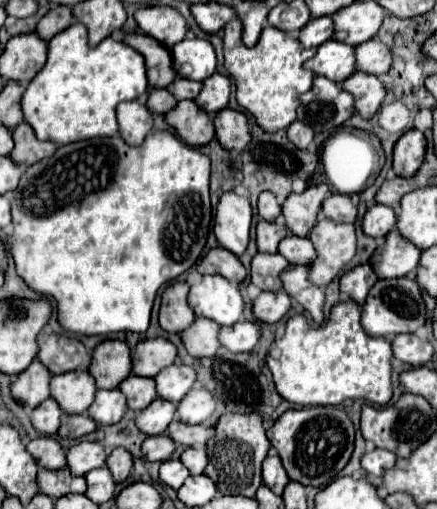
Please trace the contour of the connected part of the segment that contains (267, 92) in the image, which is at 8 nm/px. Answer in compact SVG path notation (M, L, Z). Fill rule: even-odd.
M236 18L224 28L224 66L230 72L230 76L236 80L236 100L242 108L246 108L256 122L266 128L268 132L284 130L296 120L296 110L300 106L300 94L308 92L314 80L312 70L304 68L304 62L310 60L316 54L314 48L304 48L298 38L292 38L288 32L282 32L274 26L266 26L262 30L262 36L256 46L246 48L242 42L242 22Z

